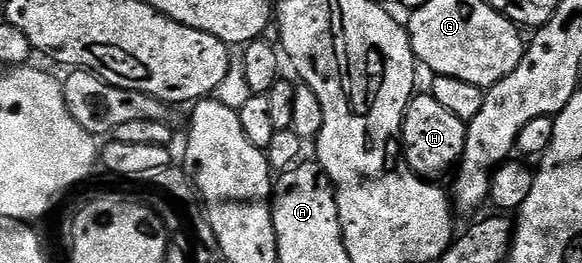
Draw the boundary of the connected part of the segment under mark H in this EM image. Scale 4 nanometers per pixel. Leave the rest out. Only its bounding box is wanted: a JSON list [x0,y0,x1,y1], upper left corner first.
[402,92,468,180]

